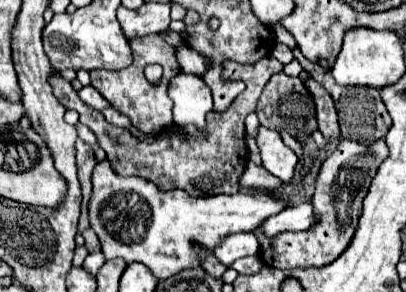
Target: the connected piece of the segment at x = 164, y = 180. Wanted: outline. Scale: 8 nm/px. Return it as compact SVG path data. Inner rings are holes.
M270 53L270 55L262 57L260 61L256 61L254 65L224 61L222 67L222 77L225 81L242 80L246 83L246 89L234 99L234 105L228 107L228 111L210 113L208 125L204 129L184 129L184 133L190 135L188 143L180 143L180 139L170 139L170 137L156 139L154 143L142 143L142 141L134 139L126 129L110 125L102 117L102 113L84 105L82 99L78 97L78 93L74 91L74 87L70 85L70 81L62 79L58 73L52 73L50 83L52 83L54 95L58 97L58 101L66 109L78 111L80 123L90 127L90 131L98 137L100 147L106 151L108 161L118 175L144 177L144 179L156 183L158 189L168 191L172 187L178 187L178 189L184 189L188 195L196 195L196 197L208 197L208 195L218 195L218 193L232 195L232 193L240 191L238 179L248 161L248 149L246 149L246 141L244 141L244 137L246 137L244 119L248 113L256 111L258 99L260 99L268 79L274 73L280 73L284 69L284 65Z

